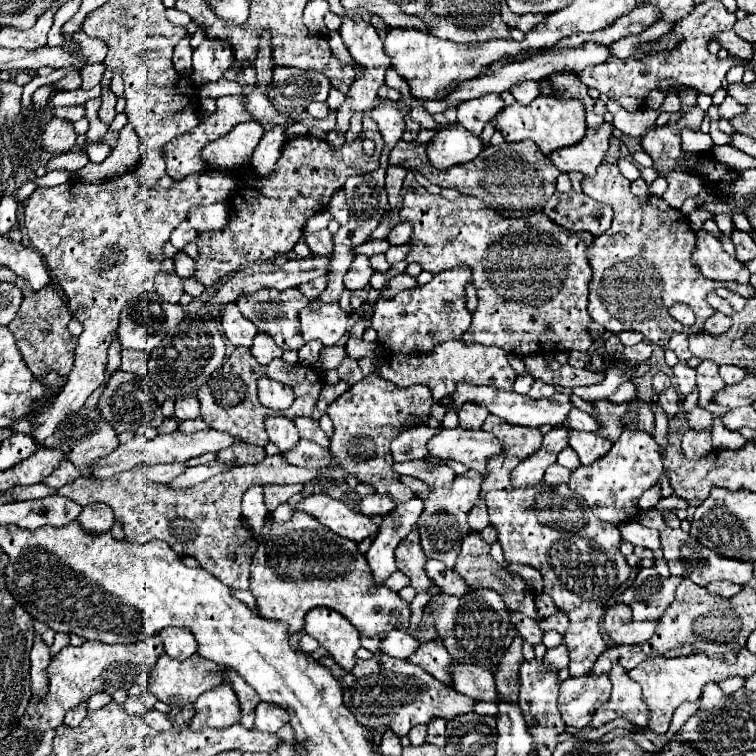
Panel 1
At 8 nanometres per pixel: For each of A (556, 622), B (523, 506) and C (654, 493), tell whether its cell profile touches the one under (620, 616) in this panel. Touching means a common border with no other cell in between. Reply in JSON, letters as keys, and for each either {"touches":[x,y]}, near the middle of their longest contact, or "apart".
{"A":"apart","B":{"touches":[604,612]},"C":"apart"}

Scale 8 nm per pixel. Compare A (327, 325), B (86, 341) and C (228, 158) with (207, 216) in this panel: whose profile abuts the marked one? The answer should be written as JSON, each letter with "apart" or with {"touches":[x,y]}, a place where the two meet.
{"A":"apart","B":{"touches":[204,205]},"C":"apart"}

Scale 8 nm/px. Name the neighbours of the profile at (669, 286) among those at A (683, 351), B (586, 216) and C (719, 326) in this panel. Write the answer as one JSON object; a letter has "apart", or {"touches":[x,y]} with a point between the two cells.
{"A":{"touches":[672,336]},"B":{"touches":[602,202]},"C":{"touches":[707,319]}}

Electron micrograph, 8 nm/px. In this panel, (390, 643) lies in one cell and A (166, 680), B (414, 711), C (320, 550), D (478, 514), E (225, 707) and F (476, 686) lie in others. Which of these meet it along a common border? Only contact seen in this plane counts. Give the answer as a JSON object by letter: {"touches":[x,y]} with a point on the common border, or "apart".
{"A":"apart","B":{"touches":[392,656]},"C":{"touches":[392,630]},"D":"apart","E":"apart","F":"apart"}

